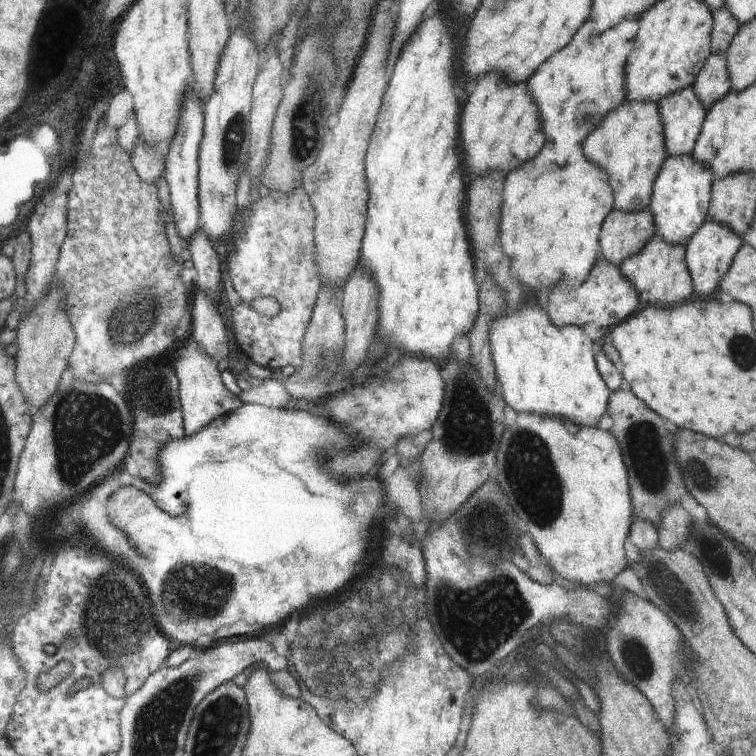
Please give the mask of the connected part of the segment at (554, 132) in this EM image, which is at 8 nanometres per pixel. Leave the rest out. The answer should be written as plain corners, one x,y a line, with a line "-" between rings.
628,17
628,22
622,22
620,26
597,35
593,35
592,32
593,22
588,18
575,34
574,40
544,61
544,66
540,65
540,70
536,69
536,74
532,74
526,80
527,87
539,106
543,126
548,126
548,130
544,132
548,134
548,140
552,142
560,144
564,142
566,146
572,146
572,142
582,142
592,130
598,128
602,118
618,105
622,105
627,98
627,58
634,50
635,38
639,32
638,20

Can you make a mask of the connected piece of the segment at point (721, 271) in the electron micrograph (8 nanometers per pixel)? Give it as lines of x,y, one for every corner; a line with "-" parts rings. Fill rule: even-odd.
708,219
699,226
694,236
687,240
686,261
691,277
695,280
697,298
706,299
708,294
716,296
719,282
726,276
731,262
743,246
743,238
728,225

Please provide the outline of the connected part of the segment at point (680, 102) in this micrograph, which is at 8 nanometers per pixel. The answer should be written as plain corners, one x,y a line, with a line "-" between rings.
693,84
671,92
658,102
664,122
668,157
691,154
702,132
707,108
693,89

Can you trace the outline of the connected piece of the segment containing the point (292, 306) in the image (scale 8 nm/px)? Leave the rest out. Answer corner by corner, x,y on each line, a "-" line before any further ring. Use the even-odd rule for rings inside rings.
301,186
288,194
282,191
270,191
266,196
256,200
256,203
251,204
246,212
240,215
239,222
240,231
232,233
227,244
228,272
232,280
232,288
240,298
240,304
231,308
230,324
235,333
232,345
238,345
252,363
270,370
290,364
297,371
304,362
304,337
322,288
321,270
316,263
315,207
311,203
310,196
-
258,296
274,298
280,304
278,314
267,316
254,311
250,307
250,302

